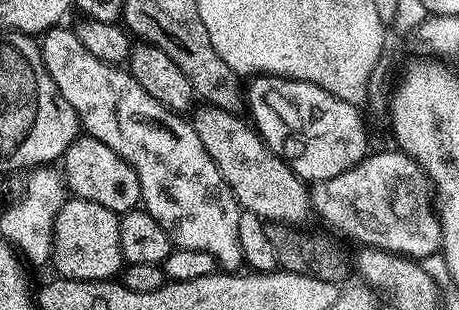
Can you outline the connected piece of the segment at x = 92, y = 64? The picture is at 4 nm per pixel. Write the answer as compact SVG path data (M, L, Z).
M62 25L52 27L41 36L42 60L52 81L56 81L56 89L60 89L64 101L68 101L68 105L72 105L77 113L81 130L104 141L108 149L112 149L121 159L128 161L128 165L132 165L140 181L141 206L166 230L175 248L200 249L200 253L211 255L223 272L237 272L243 266L238 232L242 211L232 189L226 184L224 177L220 177L216 161L212 161L212 157L208 157L208 149L200 145L200 137L196 137L193 122L186 120L185 123L179 112L168 110L160 105L160 101L144 93L129 70L100 61L100 57L92 57L92 53L88 53L88 49L80 45L73 30L65 31L64 28Z

